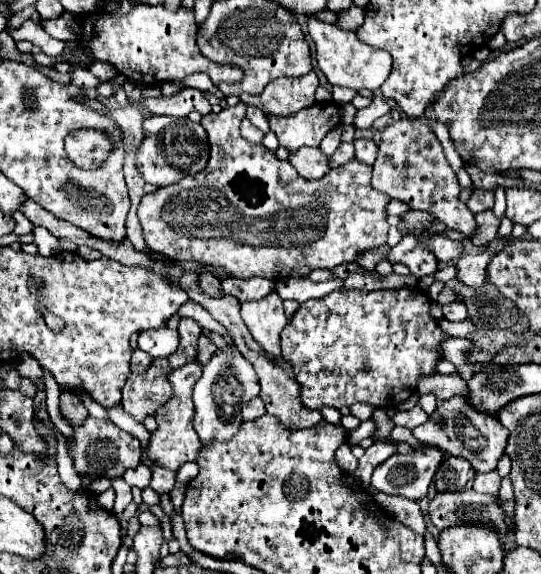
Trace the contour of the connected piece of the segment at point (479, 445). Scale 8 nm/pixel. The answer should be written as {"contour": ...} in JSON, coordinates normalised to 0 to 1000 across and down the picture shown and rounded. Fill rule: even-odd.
{"contour":[[[835,690],[828,697],[810,700],[799,725],[776,746],[765,746],[762,756],[776,770],[810,777],[824,791],[861,798],[880,815],[880,822],[913,819],[924,794],[932,791],[935,767],[939,767],[939,749],[924,739],[924,732],[902,725],[898,718],[880,718],[880,711],[865,704],[861,690]]]}

